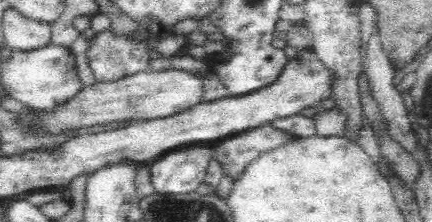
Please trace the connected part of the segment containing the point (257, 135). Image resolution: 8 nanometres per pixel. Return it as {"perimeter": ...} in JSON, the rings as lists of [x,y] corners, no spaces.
{"perimeter":[[[271,126],[253,128],[245,134],[234,134],[235,138],[229,136],[229,140],[221,142],[212,157],[221,162],[225,173],[230,174],[233,179],[239,174],[243,167],[261,151],[279,144],[281,140],[289,138],[292,134],[279,132]]]}

